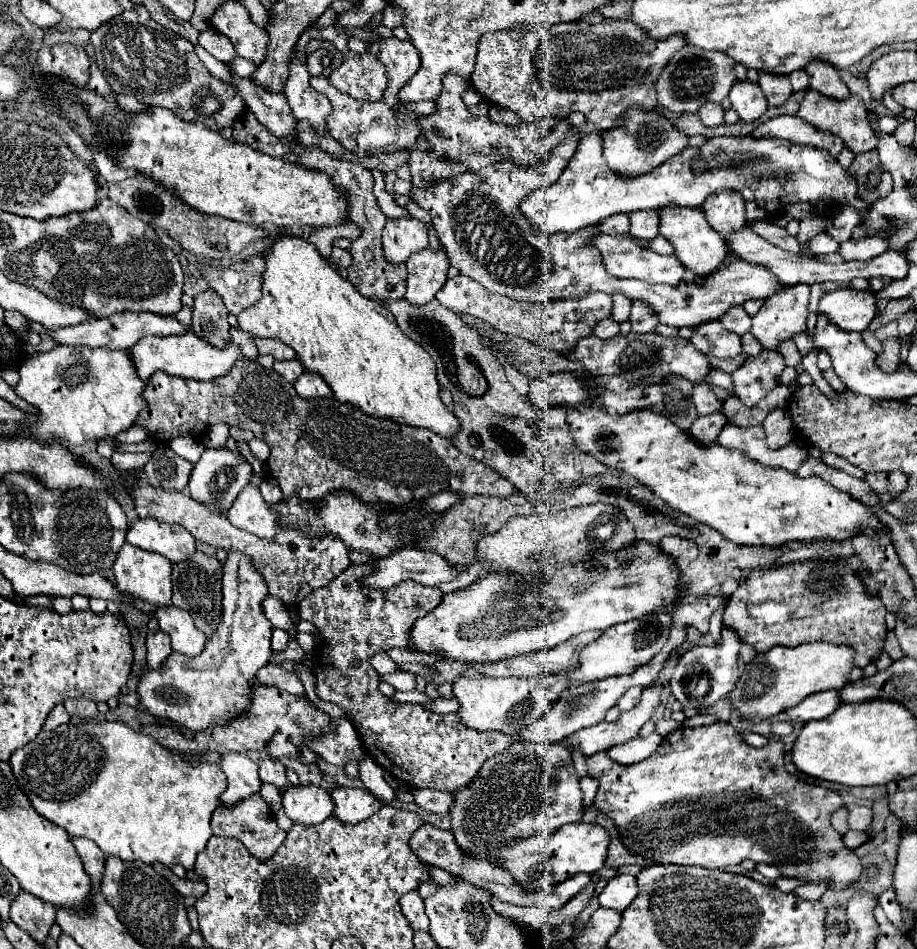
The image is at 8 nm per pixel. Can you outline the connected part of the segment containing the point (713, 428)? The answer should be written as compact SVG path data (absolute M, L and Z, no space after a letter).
M714 412L710 416L698 418L690 428L690 436L694 438L694 442L698 442L702 446L710 446L710 444L716 444L718 432L724 426L726 426L726 418L722 416L722 412Z

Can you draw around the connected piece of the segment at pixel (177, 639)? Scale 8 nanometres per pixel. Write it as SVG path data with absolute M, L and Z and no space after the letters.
M164 606L154 614L154 618L158 620L160 628L170 634L172 650L186 656L198 656L204 650L206 636L196 630L194 620L186 610L180 610L176 606Z

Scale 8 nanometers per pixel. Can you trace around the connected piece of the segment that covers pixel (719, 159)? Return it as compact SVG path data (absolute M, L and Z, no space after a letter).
M598 134L584 136L580 140L580 146L576 154L570 158L568 166L560 174L560 178L546 186L538 188L530 196L526 196L520 204L520 212L530 220L530 224L538 226L544 234L556 234L556 232L576 232L586 226L594 226L600 220L604 220L610 214L618 212L634 212L634 210L648 210L648 208L660 208L666 204L682 204L682 206L702 206L704 200L716 192L716 190L734 190L740 192L746 202L756 202L758 208L766 208L766 202L774 202L774 196L778 196L778 202L782 206L796 204L796 202L808 202L812 206L824 204L830 210L838 212L840 206L850 206L860 214L860 222L866 220L870 206L860 200L856 194L856 182L848 172L838 164L838 160L828 154L826 150L818 150L814 146L802 146L780 138L752 138L752 136L720 136L710 138L702 146L686 146L682 152L670 156L664 164L654 168L652 172L638 176L638 178L622 178L614 174L604 156L602 156L602 138Z

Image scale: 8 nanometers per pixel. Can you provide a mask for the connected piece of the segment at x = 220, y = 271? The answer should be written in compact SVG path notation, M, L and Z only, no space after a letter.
M256 254L228 268L208 268L206 264L200 264L198 268L202 268L210 288L220 294L228 312L236 316L262 298L260 286L264 264L264 254Z

